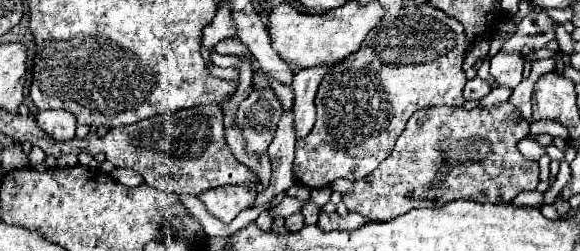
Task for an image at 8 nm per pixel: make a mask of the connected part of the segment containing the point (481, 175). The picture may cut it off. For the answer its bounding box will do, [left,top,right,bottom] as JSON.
[342,102,539,222]

